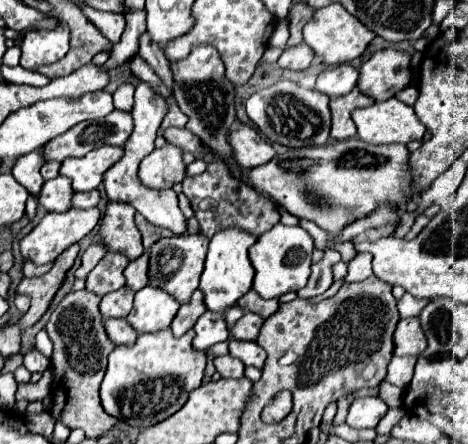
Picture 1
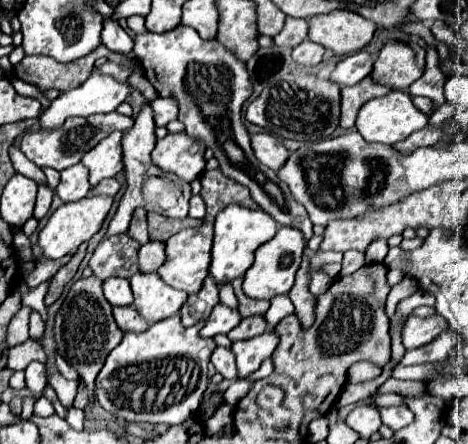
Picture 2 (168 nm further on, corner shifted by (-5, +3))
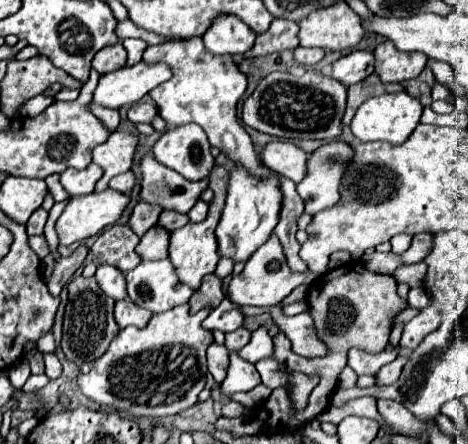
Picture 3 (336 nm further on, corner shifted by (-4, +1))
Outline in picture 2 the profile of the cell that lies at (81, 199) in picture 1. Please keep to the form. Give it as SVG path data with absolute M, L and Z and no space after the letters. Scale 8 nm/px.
M105 179L91 187L91 195L115 195L119 191L119 183L115 179Z

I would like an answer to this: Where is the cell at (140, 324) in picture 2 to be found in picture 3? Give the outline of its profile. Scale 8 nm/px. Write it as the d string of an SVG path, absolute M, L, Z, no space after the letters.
M122 299L122 301L116 301L116 307L114 307L114 317L116 317L116 323L120 327L128 327L128 325L136 325L136 327L144 327L148 323L148 319L152 317L152 313L148 309L140 309L134 301L130 299Z

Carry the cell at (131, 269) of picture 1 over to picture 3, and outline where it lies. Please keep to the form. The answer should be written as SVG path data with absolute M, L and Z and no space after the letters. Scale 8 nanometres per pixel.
M154 225L140 237L136 253L140 253L142 259L164 259L168 257L168 237L170 233L164 227Z

